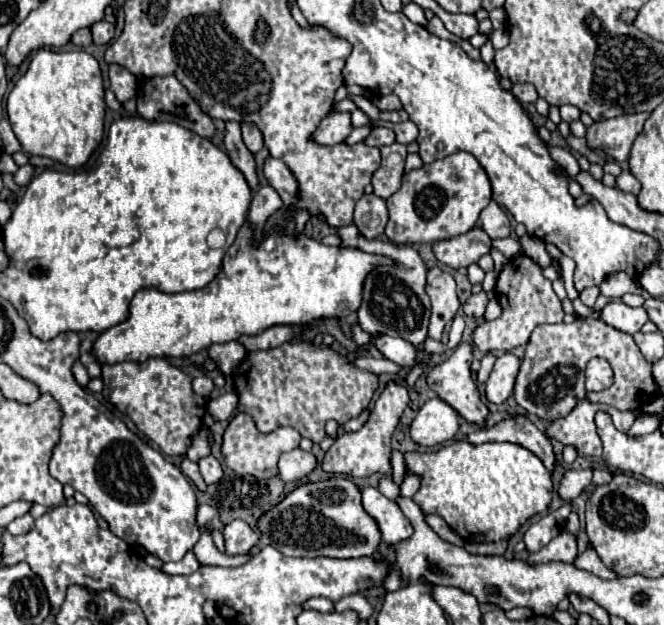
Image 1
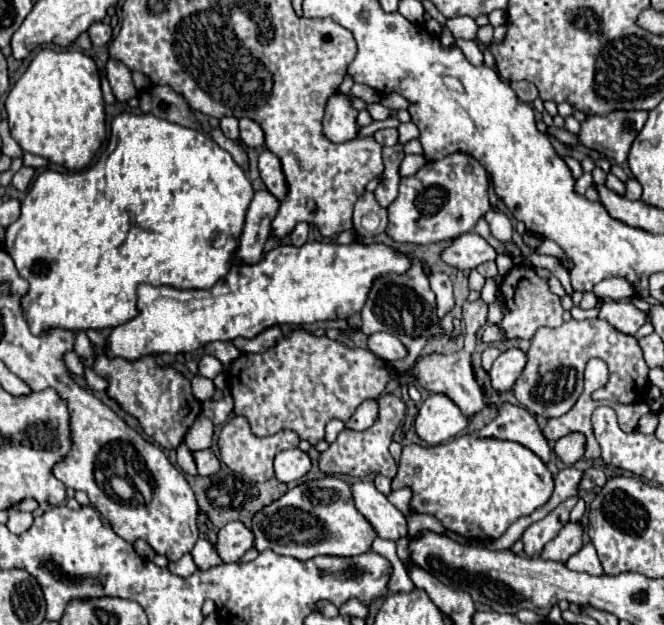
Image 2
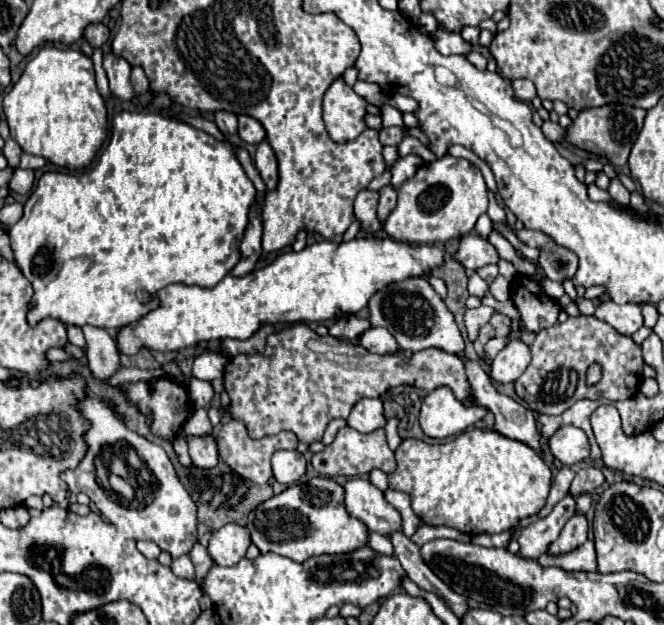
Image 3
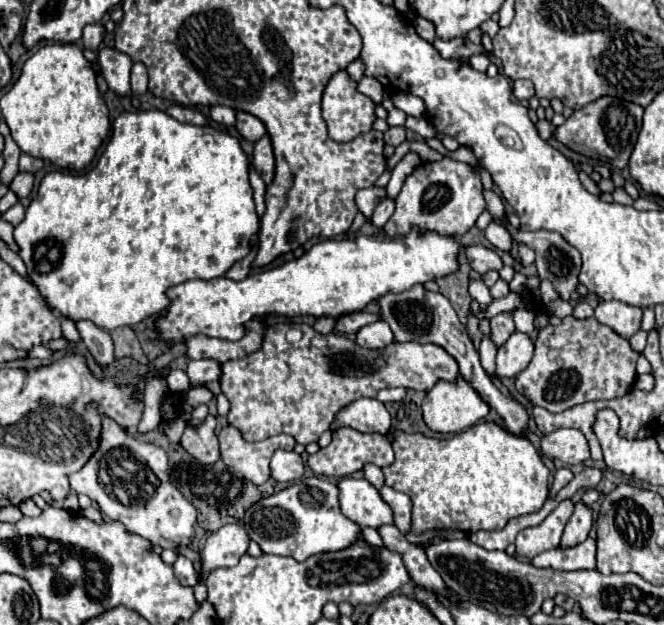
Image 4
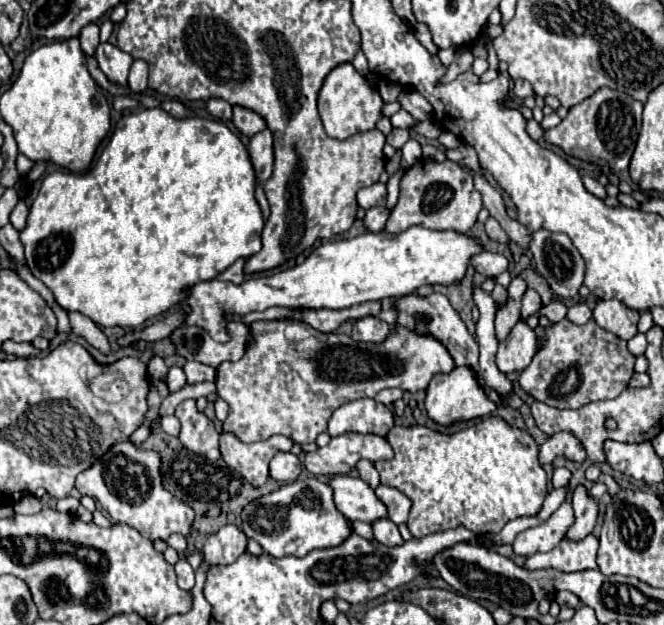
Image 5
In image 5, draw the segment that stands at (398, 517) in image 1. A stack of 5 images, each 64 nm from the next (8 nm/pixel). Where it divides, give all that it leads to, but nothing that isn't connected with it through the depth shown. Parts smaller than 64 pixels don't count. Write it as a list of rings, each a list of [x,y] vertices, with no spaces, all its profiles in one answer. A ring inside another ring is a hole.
[[[334,476],[328,486],[334,492],[336,508],[348,520],[372,522],[378,518],[386,518],[386,506],[376,498],[374,490],[356,476]]]

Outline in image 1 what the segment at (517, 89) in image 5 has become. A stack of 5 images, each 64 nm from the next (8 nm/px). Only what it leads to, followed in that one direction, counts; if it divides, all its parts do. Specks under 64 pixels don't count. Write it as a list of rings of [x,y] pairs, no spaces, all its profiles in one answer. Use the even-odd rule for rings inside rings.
[[[514,84],[514,86],[512,86],[512,94],[514,94],[524,106],[536,102],[536,98],[538,98],[536,88],[532,88],[532,84]]]

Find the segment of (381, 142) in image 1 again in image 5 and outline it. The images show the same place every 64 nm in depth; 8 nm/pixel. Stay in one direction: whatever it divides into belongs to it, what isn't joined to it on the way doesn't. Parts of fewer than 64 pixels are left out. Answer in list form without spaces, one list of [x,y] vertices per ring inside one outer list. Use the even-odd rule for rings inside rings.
[[[394,128],[394,130],[386,136],[386,142],[388,142],[390,146],[398,148],[398,150],[400,150],[408,140],[410,140],[410,132],[408,132],[408,130],[398,130],[398,128]]]

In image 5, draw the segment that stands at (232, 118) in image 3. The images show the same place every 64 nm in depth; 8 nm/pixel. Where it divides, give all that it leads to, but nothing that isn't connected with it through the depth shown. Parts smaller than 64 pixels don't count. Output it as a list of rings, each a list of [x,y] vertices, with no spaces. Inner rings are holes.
[[[208,98],[206,100],[206,110],[220,120],[230,120],[232,118],[232,106],[226,100],[220,98]]]

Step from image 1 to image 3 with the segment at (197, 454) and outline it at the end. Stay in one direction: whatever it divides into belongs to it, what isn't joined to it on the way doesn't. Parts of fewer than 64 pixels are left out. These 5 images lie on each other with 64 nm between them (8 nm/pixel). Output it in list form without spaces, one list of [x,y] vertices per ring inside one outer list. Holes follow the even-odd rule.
[[[206,408],[196,410],[184,424],[184,434],[194,434],[194,436],[204,436],[210,434],[210,420],[208,420],[208,412]]]

